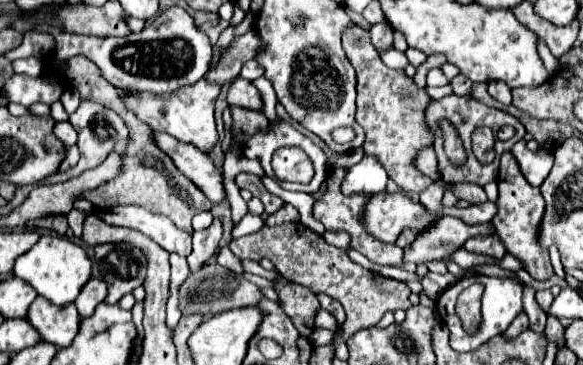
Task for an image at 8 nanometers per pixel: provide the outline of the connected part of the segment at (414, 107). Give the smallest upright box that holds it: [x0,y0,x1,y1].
[343,26,433,192]

